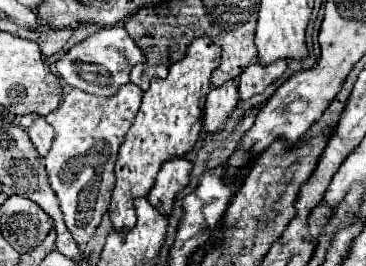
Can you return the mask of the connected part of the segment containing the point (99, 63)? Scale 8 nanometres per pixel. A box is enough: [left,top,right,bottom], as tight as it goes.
[54,25,146,97]

